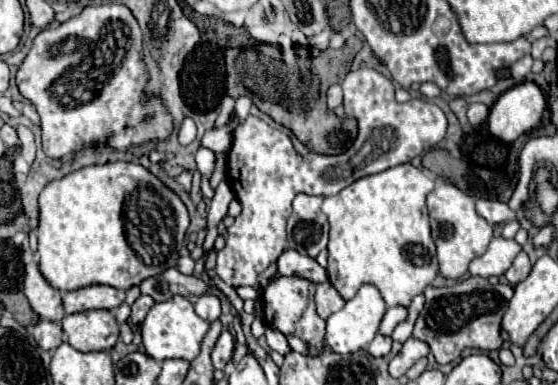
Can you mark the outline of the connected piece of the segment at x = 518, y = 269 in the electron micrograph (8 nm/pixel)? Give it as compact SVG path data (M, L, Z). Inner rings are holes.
M521 252L521 254L513 260L511 268L505 272L505 278L507 278L507 282L509 282L511 286L515 286L515 284L519 284L521 280L525 280L525 278L529 276L529 272L531 272L529 256L527 256L525 252Z

